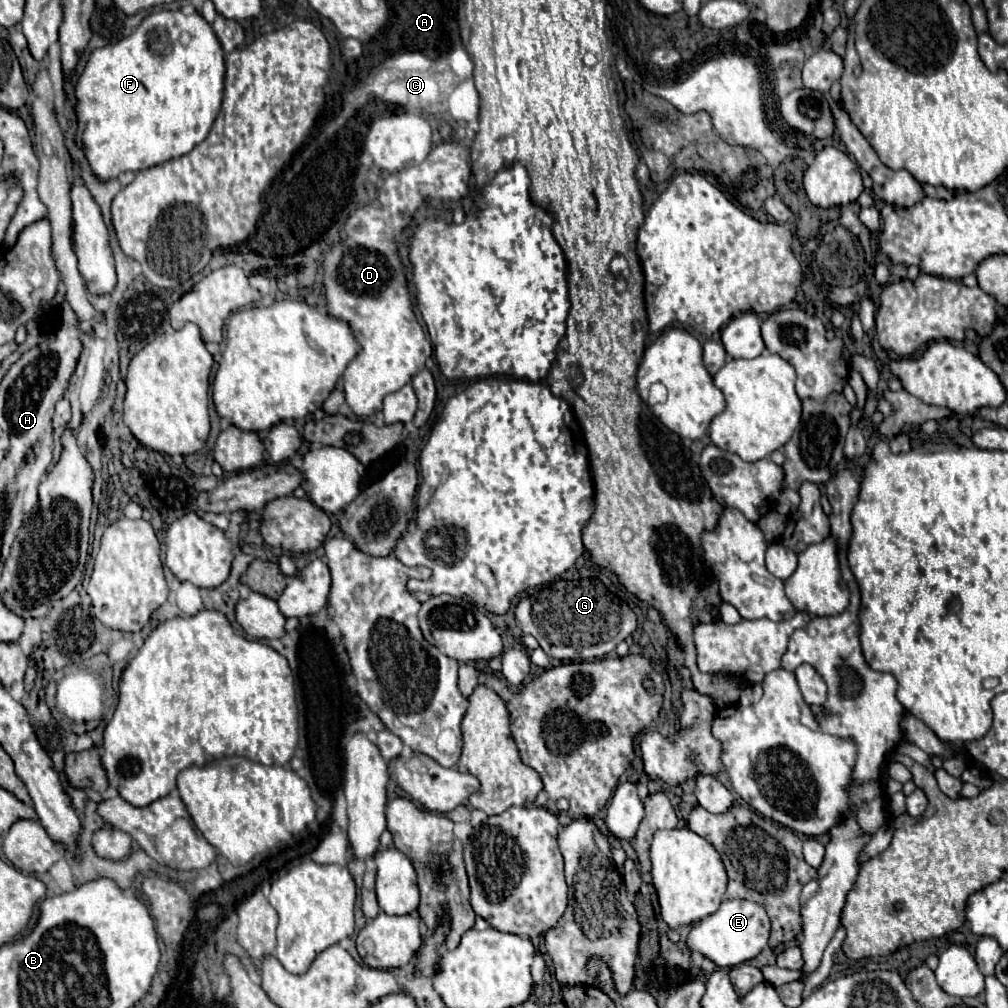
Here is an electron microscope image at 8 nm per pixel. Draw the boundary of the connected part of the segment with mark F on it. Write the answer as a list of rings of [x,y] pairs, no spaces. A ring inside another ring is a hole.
[[[183,11],[151,13],[149,17],[143,19],[143,23],[129,37],[123,37],[121,41],[117,41],[113,45],[105,45],[101,49],[93,49],[91,55],[89,55],[89,61],[87,61],[87,65],[83,69],[83,73],[77,79],[77,85],[75,85],[75,97],[77,97],[75,113],[77,113],[77,137],[81,141],[81,147],[85,151],[89,167],[97,175],[97,179],[107,181],[107,179],[117,179],[125,171],[133,171],[133,173],[135,171],[143,171],[143,169],[149,169],[153,165],[177,159],[177,157],[189,153],[195,145],[199,145],[207,137],[207,133],[209,133],[209,129],[211,129],[211,125],[213,125],[213,121],[215,121],[215,117],[219,113],[221,97],[223,97],[223,77],[225,77],[225,57],[223,57],[221,43],[217,39],[217,35],[213,33],[211,25],[199,13],[189,13],[189,15],[185,15]],[[152,33],[160,34],[160,40],[168,38],[171,45],[173,45],[169,53],[160,55],[157,52],[157,45],[155,44],[160,40],[155,40],[151,35]]]

